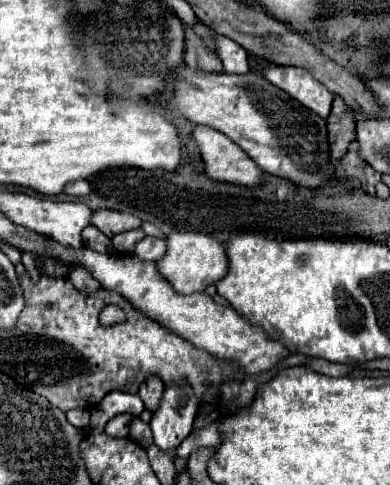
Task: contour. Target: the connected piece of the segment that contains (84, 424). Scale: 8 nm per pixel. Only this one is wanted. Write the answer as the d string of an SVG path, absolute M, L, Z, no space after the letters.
M68 410L66 418L72 426L78 426L78 428L88 428L90 426L90 412L88 410Z

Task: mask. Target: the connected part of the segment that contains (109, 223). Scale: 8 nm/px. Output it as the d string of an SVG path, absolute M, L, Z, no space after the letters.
M98 210L94 212L94 222L96 228L100 228L108 238L120 234L120 232L128 232L128 230L136 230L142 226L140 218L134 218L126 212L114 212L114 210Z

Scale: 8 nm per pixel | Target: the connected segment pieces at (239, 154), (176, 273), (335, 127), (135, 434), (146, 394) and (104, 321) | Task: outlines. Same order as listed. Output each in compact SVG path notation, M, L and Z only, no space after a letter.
M196 126L194 138L200 146L206 176L210 180L248 188L262 186L260 166L228 136L208 126Z
M174 232L168 236L168 250L166 258L158 262L158 270L162 272L164 278L178 290L180 294L194 294L206 290L206 286L216 284L228 274L228 258L226 258L226 248L220 240L210 238L200 232Z
M340 96L334 98L332 112L328 116L328 142L332 160L338 160L346 154L348 144L356 138L356 120L352 110L344 104Z
M132 418L130 420L130 438L135 440L137 444L140 444L143 448L146 448L148 444L152 444L152 432L150 432L150 426L146 422L142 422L140 418Z
M148 378L148 380L140 386L138 396L142 398L142 402L144 402L146 410L156 412L156 410L158 410L158 406L160 406L158 402L162 400L162 392L164 392L162 382L158 382L158 378Z
M108 306L102 310L100 314L100 324L102 326L114 326L114 324L122 324L126 320L126 314L118 308L118 306Z

